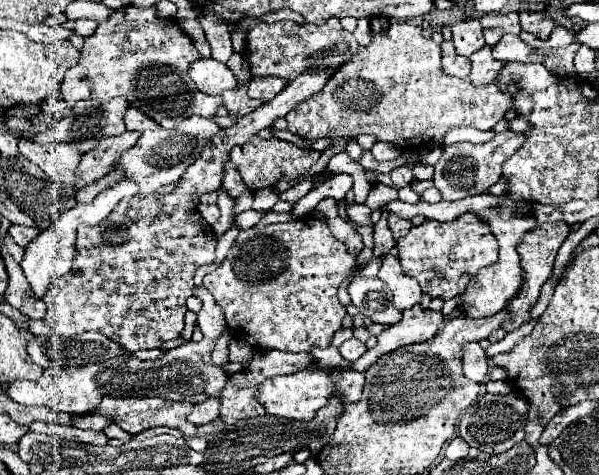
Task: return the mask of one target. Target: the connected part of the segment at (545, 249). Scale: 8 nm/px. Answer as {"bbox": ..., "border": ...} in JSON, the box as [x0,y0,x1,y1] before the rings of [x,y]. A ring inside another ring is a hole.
{"bbox":[503,222,569,332],"border":[[[549,222],[549,224],[539,224],[535,230],[529,230],[527,236],[523,236],[523,242],[519,242],[519,258],[521,258],[521,266],[523,266],[523,286],[519,288],[519,294],[507,306],[511,316],[507,318],[507,322],[503,322],[505,332],[511,332],[517,326],[521,326],[523,322],[531,320],[531,308],[539,300],[541,286],[551,276],[557,250],[563,244],[563,240],[567,238],[567,234],[569,234],[569,226],[565,222]]]}

